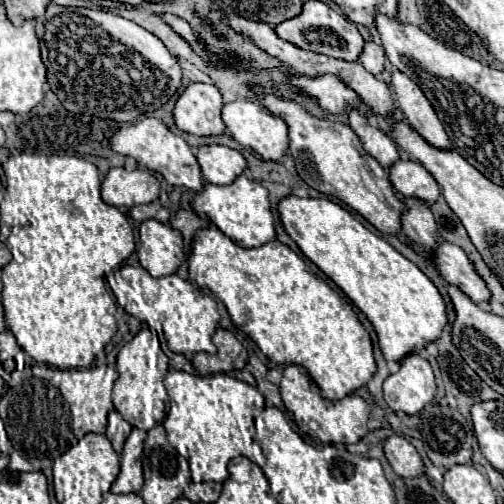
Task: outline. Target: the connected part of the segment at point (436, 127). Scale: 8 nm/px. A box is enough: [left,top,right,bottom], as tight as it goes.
[390,70,450,148]

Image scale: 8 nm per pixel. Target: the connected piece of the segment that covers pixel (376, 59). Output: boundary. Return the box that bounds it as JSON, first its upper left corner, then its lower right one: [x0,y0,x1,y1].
[358,40,386,74]

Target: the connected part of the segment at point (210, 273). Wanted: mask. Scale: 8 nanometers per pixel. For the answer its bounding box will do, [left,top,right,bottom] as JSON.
[188,226,376,400]

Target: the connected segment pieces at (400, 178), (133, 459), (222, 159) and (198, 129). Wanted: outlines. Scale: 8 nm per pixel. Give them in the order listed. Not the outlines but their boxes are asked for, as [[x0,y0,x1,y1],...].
[[390,160,440,206],[112,428,146,494],[196,146,246,184],[174,84,226,134]]

